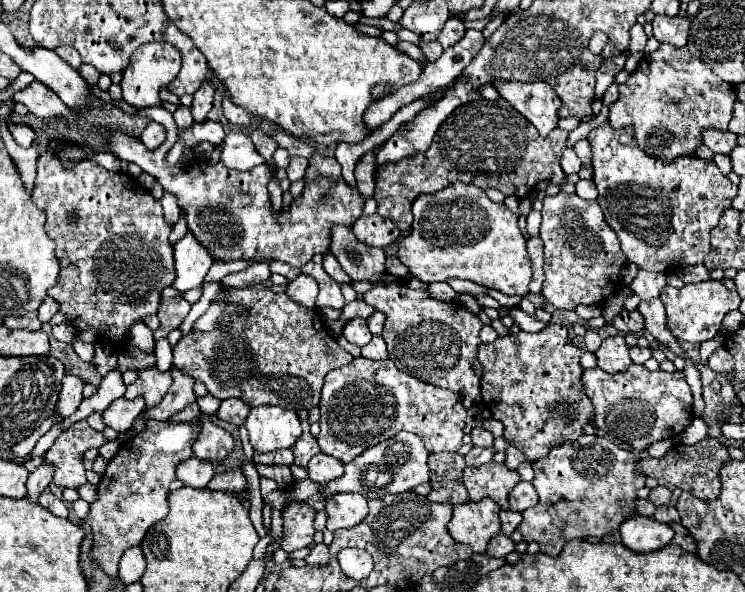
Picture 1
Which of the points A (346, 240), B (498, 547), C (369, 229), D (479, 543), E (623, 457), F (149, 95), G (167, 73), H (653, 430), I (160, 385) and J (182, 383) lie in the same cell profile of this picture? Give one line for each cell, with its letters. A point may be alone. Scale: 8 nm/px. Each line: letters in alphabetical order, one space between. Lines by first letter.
A
B
C
D
E
F G
H
I
J

